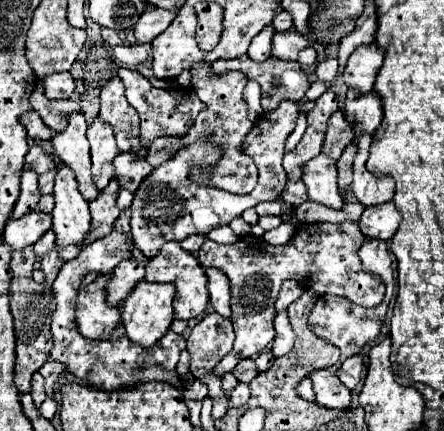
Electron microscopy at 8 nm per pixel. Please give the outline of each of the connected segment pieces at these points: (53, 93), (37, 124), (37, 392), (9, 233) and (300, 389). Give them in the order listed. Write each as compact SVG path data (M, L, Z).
M57 72L57 74L49 74L47 78L43 78L43 88L45 88L45 96L51 100L71 98L75 90L75 80L69 72Z
M35 110L25 112L19 120L23 122L23 126L25 126L25 130L27 130L27 134L29 134L31 138L35 138L35 140L51 140L53 132L43 124L41 116L39 116Z
M39 372L33 374L31 380L31 396L33 396L33 404L41 406L41 402L45 400L45 390L43 390L43 376Z
M29 212L23 218L9 218L3 240L13 248L21 250L35 244L51 228L51 216L45 212Z
M305 377L299 384L297 384L297 396L305 398L305 400L315 400L315 394L313 394L312 381Z

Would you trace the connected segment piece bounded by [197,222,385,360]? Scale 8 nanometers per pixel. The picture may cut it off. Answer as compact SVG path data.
M357 222L303 224L283 246L267 244L255 236L245 236L239 242L227 246L205 240L197 256L199 264L203 268L223 270L231 282L231 322L235 330L235 344L231 354L237 360L251 358L263 352L275 338L275 300L283 280L305 282L305 286L313 288L317 294L345 296L365 308L377 306L385 296L385 284L379 276L367 272L357 256L357 250L365 244L365 240L367 238L361 234Z

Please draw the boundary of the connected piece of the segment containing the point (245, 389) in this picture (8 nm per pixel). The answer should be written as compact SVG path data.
M239 382L237 386L235 386L235 390L233 390L231 394L229 394L231 406L243 406L243 404L247 404L249 396L251 396L251 390L249 390L249 385Z

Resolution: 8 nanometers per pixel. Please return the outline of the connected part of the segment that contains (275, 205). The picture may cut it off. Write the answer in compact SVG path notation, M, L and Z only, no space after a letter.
M281 200L281 204L279 202L263 202L263 204L257 204L257 214L259 216L279 216L283 204L285 204L283 200Z

